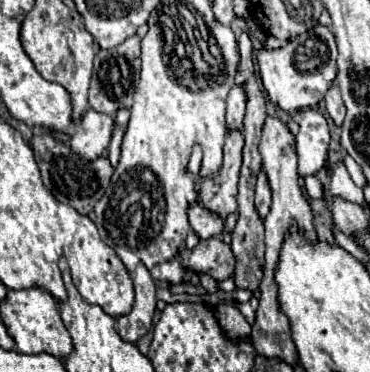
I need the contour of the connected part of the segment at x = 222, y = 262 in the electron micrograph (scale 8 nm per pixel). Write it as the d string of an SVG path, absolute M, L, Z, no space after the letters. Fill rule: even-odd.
M220 238L200 240L192 250L182 246L178 250L178 260L182 270L194 274L208 274L214 280L222 282L234 272L234 256L230 246Z

